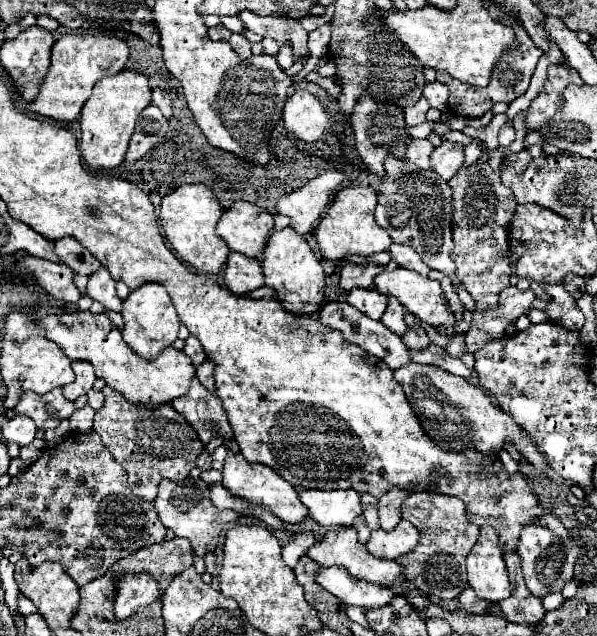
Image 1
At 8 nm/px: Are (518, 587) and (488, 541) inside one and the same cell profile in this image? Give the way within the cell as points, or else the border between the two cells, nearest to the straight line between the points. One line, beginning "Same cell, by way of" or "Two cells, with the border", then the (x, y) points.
Two cells, with the border (499, 604), (500, 601), (506, 600), (512, 594), (512, 586), (506, 569), (503, 554)

